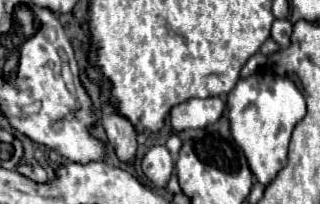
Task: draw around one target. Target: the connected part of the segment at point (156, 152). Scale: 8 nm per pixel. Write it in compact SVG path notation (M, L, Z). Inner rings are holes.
M153 146L145 154L141 168L143 174L155 184L155 187L164 188L173 174L173 158L165 146Z

